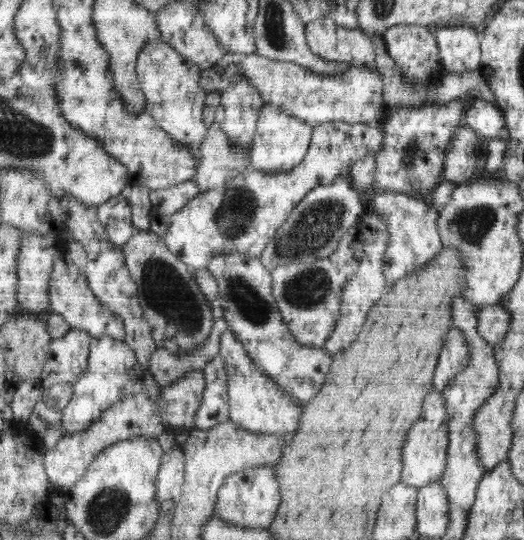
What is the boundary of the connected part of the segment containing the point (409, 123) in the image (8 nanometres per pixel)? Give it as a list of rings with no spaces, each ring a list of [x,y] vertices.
[[[466,96],[449,103],[424,102],[422,106],[387,108],[376,123],[383,127],[385,138],[380,150],[374,154],[376,172],[372,184],[382,191],[394,191],[431,203],[432,192],[443,180],[446,144],[463,125],[464,110],[470,99]]]

